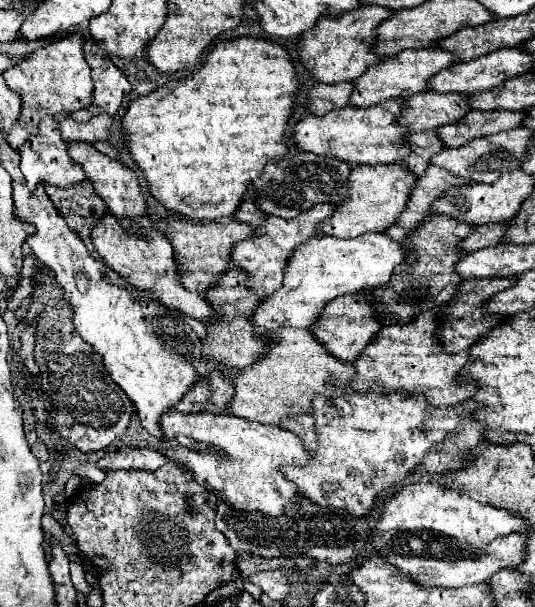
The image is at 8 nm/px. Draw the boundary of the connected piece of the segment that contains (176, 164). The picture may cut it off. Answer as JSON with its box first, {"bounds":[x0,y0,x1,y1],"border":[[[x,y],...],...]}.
{"bounds":[122,38,298,220],"border":[[[232,38],[232,40],[218,42],[214,46],[214,50],[206,56],[206,62],[198,70],[194,70],[190,76],[186,76],[182,80],[170,80],[164,86],[152,90],[150,94],[132,100],[124,118],[122,118],[122,134],[124,134],[124,142],[126,142],[126,148],[132,156],[132,160],[144,172],[150,194],[164,208],[168,208],[184,218],[190,218],[190,220],[216,220],[222,216],[232,216],[234,210],[238,208],[238,204],[242,202],[242,196],[246,192],[246,184],[250,184],[250,180],[254,180],[254,176],[260,176],[262,168],[270,160],[280,160],[280,156],[286,154],[284,124],[288,124],[288,120],[290,120],[292,102],[294,102],[290,96],[290,88],[298,88],[298,80],[296,80],[296,70],[292,68],[292,60],[282,46],[268,42],[268,40],[260,40],[260,38]]]}

